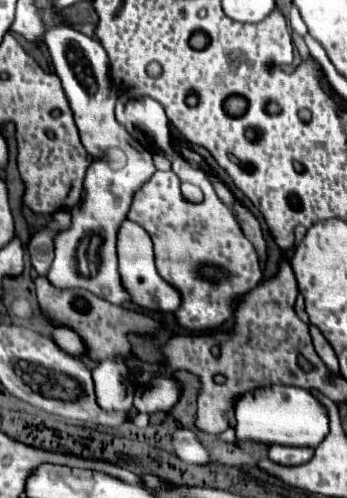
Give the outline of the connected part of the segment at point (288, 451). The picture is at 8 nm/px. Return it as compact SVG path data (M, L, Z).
M270 446L270 458L284 466L296 466L304 464L314 456L314 448L308 446Z

